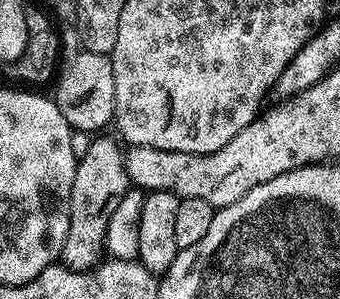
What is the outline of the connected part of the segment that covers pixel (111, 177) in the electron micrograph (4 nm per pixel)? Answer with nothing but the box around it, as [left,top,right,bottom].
[62,135,132,271]

